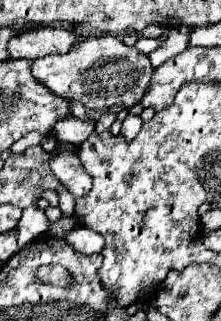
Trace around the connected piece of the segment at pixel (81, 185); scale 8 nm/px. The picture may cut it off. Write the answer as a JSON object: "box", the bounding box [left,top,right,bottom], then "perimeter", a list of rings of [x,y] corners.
{"box":[51,148,91,196],"perimeter":[[[57,148],[57,156],[53,158],[53,164],[51,164],[51,170],[55,174],[55,178],[75,196],[85,196],[91,188],[91,176],[83,170],[81,162],[79,162],[79,156],[77,156],[77,150],[63,150],[63,148]]]}

